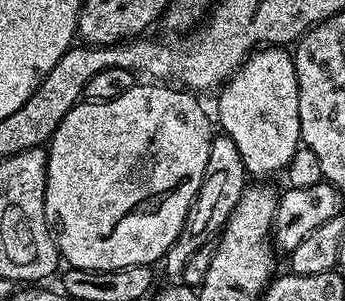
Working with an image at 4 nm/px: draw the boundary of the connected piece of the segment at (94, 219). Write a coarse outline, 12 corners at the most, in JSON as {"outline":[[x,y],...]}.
{"outline":[[134,83],[49,139],[45,217],[69,268],[156,265],[215,128]]}

